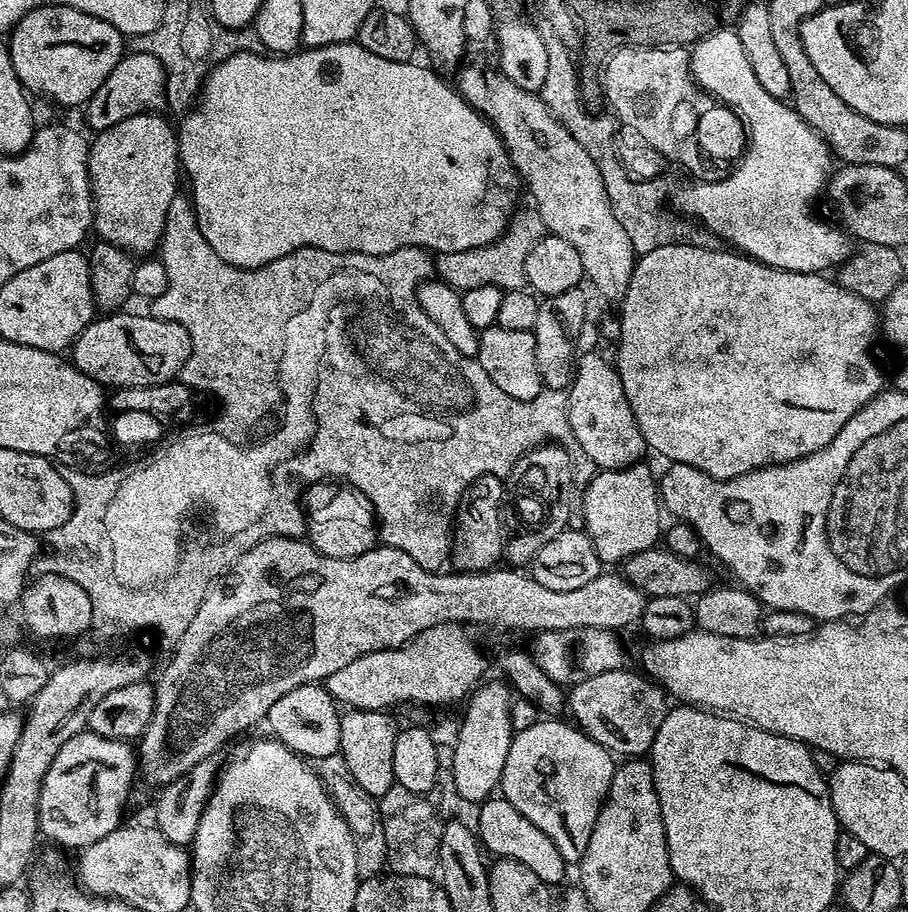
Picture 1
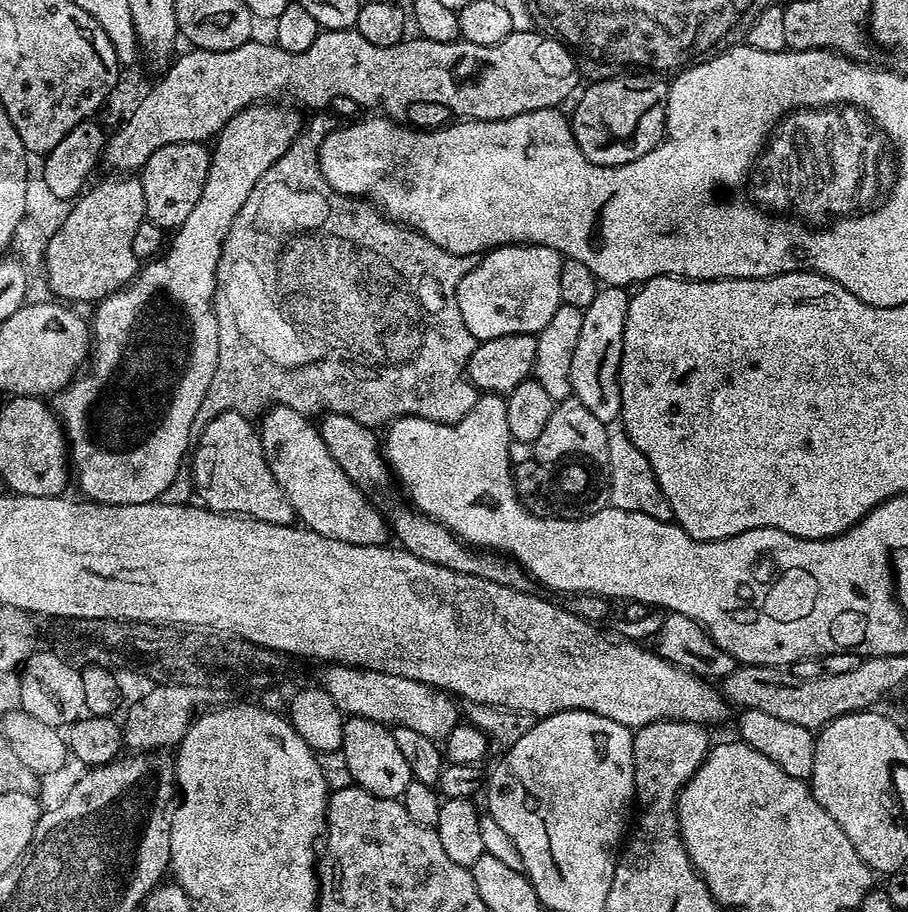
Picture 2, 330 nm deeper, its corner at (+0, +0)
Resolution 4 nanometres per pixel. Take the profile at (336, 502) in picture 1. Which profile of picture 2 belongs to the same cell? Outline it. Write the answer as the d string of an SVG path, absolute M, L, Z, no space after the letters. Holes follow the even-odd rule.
M241 412L218 414L199 429L190 452L190 468L191 464L195 495L200 495L199 503L211 512L249 516L271 524L292 524L296 520L290 498L286 498L266 462L257 425Z

